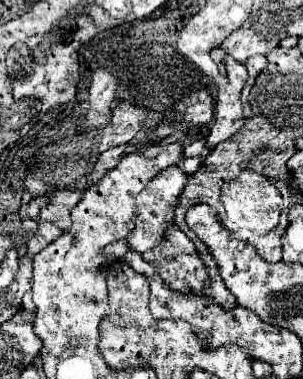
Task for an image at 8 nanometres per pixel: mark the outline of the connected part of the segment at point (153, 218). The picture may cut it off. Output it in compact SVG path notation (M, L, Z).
M170 166L168 170L162 170L160 174L156 174L156 178L152 178L152 182L148 182L148 186L142 190L138 198L140 218L136 218L136 230L128 236L128 244L132 250L142 254L164 240L168 224L174 222L174 210L186 182L188 182L188 176L178 166Z

